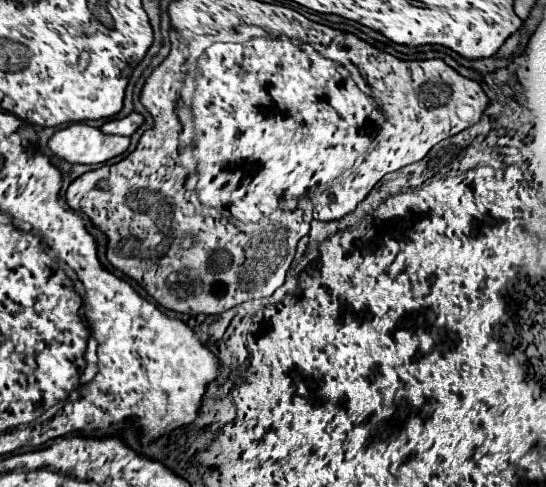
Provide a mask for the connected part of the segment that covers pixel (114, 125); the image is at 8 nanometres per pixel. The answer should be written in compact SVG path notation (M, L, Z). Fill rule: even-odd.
M130 114L126 118L120 120L108 120L100 130L106 134L120 134L120 136L132 136L140 126L144 124L144 116L142 114Z

